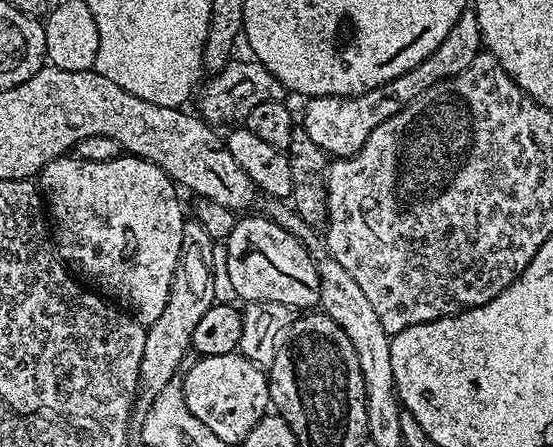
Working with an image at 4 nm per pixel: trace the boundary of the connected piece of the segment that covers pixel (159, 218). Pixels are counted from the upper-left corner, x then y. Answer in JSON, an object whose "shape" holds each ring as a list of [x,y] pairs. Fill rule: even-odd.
{"shape":[[[65,154],[50,161],[47,168],[38,173],[38,180],[41,185],[56,188],[56,200],[46,204],[50,228],[55,233],[56,255],[69,265],[77,264],[79,275],[84,275],[83,279],[97,293],[115,302],[132,319],[145,326],[152,324],[154,318],[162,315],[166,298],[170,298],[170,286],[182,250],[186,213],[180,209],[174,181],[158,166],[127,154],[110,161],[88,161]]]}

